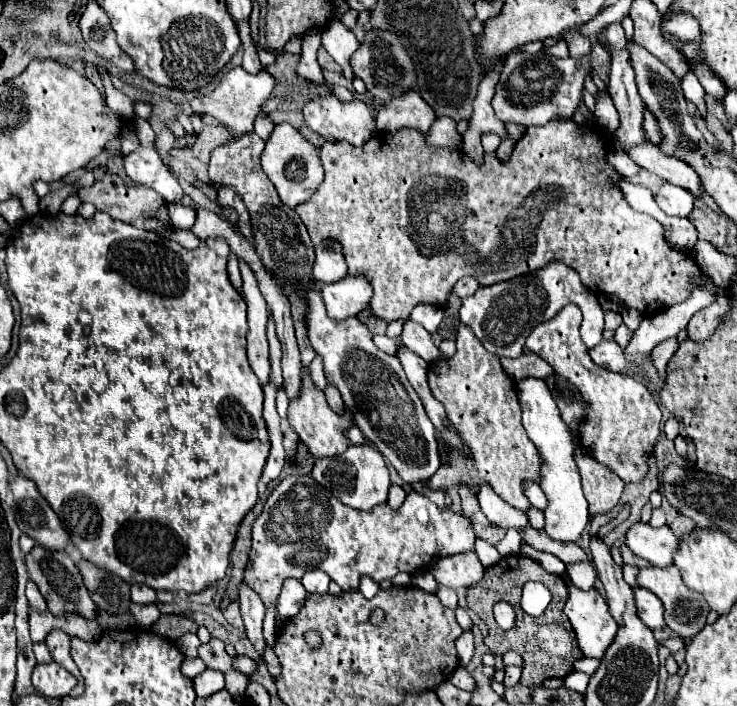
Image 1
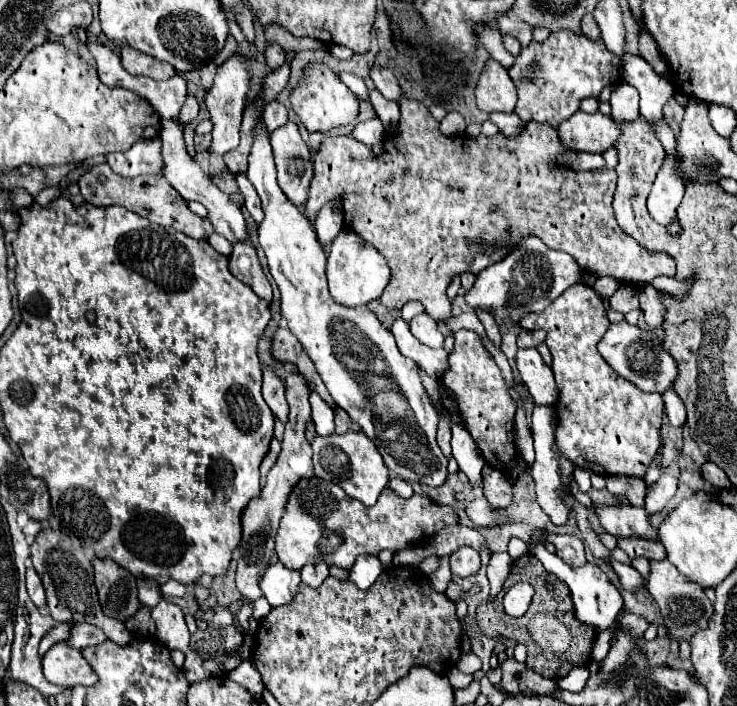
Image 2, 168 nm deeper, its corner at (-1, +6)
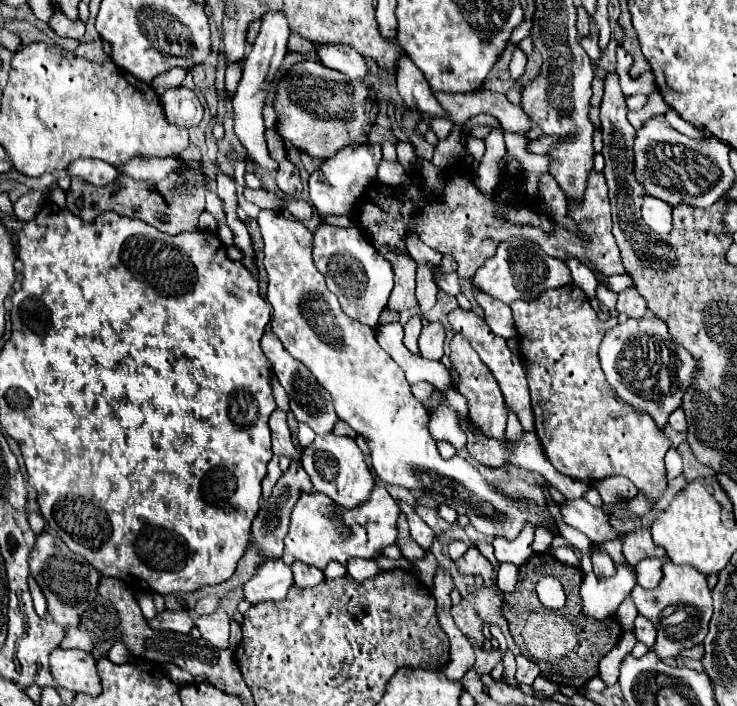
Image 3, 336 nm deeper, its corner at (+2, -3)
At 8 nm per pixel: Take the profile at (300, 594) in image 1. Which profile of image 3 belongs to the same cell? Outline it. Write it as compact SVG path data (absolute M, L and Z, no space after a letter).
M262 563L256 575L244 585L244 595L252 605L262 601L280 601L292 585L292 569L286 563Z

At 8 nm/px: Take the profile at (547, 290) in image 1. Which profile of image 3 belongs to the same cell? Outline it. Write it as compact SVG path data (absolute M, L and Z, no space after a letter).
M510 239L510 241L500 243L496 255L488 259L488 263L484 263L484 267L480 267L480 271L476 271L476 275L472 277L472 283L478 291L506 305L520 301L520 299L522 301L536 299L544 291L568 285L570 281L572 281L572 273L566 263L540 251L536 243L524 243L524 239Z

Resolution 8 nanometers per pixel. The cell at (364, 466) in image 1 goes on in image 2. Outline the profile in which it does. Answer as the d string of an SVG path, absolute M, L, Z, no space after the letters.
M363 432L315 436L311 442L315 476L339 484L351 498L361 500L365 506L373 506L389 482L389 470L383 466L383 458L377 454L375 444Z

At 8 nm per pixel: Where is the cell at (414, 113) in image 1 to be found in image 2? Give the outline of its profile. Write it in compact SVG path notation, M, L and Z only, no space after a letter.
M371 66L369 68L371 80L375 82L377 90L385 96L385 98L393 98L393 100L401 100L401 88L395 80L395 76L391 74L391 70L381 68L381 66Z

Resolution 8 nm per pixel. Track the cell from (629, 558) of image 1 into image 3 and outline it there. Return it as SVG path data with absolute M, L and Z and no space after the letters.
M636 529L636 531L628 533L622 541L622 553L630 565L636 565L648 557L664 557L666 555L666 551L662 547L654 545L648 529Z

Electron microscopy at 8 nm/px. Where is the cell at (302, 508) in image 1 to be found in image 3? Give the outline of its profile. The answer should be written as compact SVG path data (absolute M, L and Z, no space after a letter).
M375 485L370 499L354 509L338 507L328 495L312 491L302 493L298 499L292 519L290 519L290 531L284 539L284 557L282 561L286 565L292 565L294 561L302 561L306 565L314 565L318 569L324 569L332 559L340 565L346 565L348 559L362 557L362 559L374 559L382 555L382 549L396 543L398 537L398 515L400 509L390 493L381 486Z

